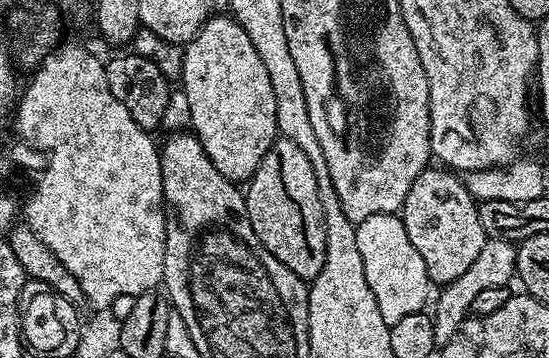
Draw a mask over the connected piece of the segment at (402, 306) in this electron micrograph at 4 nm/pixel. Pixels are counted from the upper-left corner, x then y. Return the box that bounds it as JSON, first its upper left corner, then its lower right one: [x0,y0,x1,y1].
[357,214,431,325]

